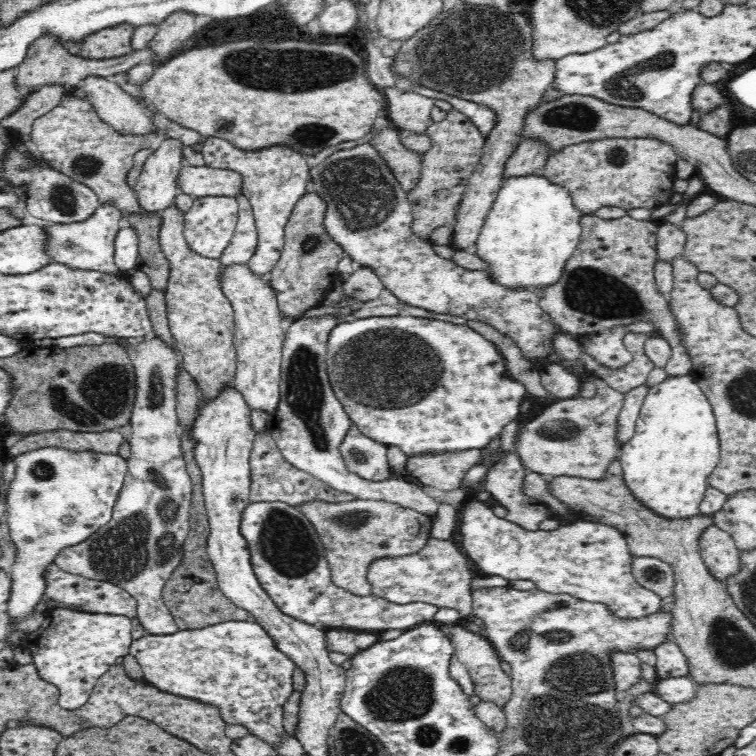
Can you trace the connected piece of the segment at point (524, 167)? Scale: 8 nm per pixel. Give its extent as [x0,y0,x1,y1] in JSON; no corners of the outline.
[504,140,550,179]

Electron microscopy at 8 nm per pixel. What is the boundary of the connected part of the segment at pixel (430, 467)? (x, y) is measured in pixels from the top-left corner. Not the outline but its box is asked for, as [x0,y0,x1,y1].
[406,449,480,490]

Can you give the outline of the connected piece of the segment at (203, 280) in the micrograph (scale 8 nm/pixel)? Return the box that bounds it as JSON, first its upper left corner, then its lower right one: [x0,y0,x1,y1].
[159,205,237,399]

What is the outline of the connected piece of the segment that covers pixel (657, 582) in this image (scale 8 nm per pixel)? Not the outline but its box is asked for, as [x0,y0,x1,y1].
[631,557,675,598]

